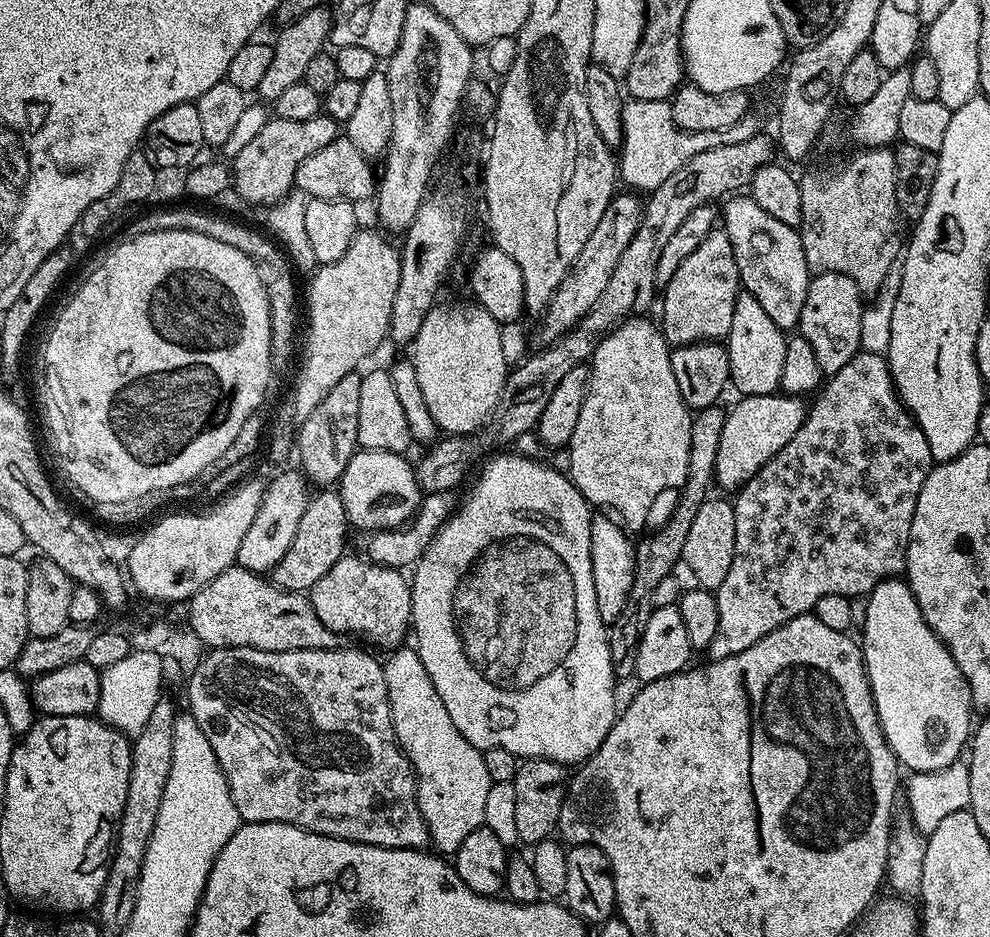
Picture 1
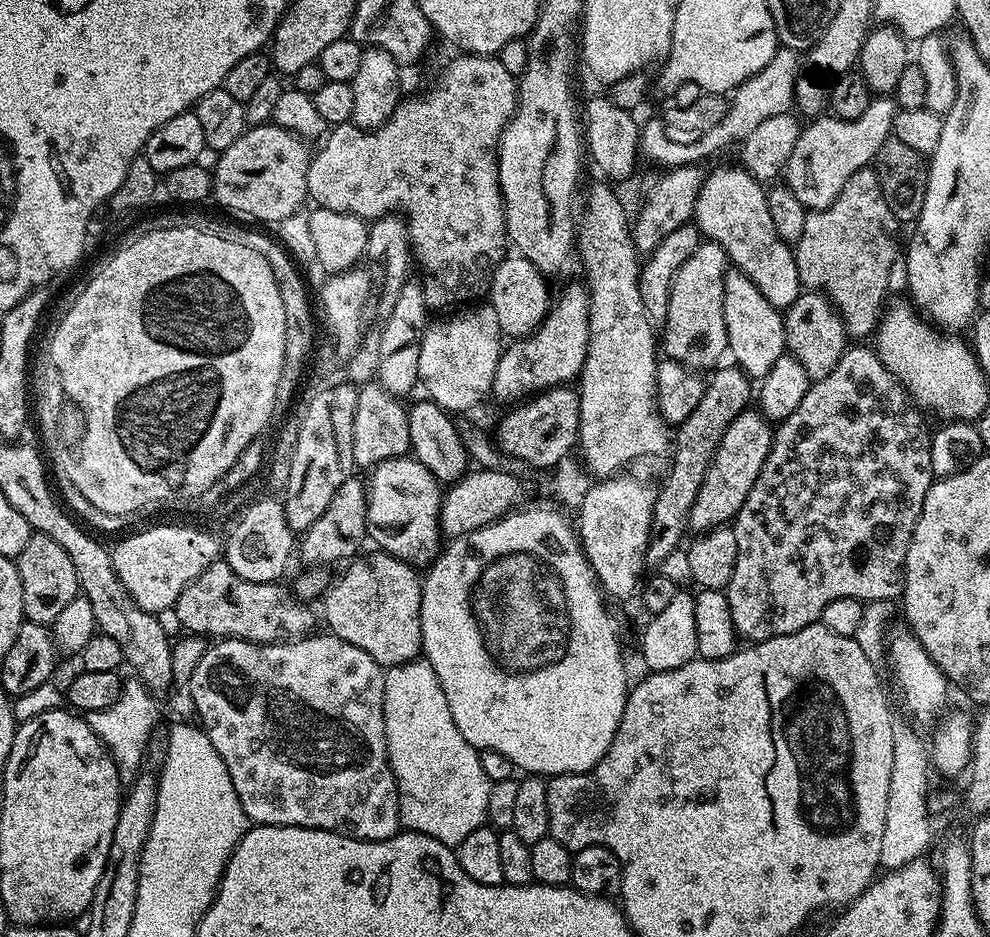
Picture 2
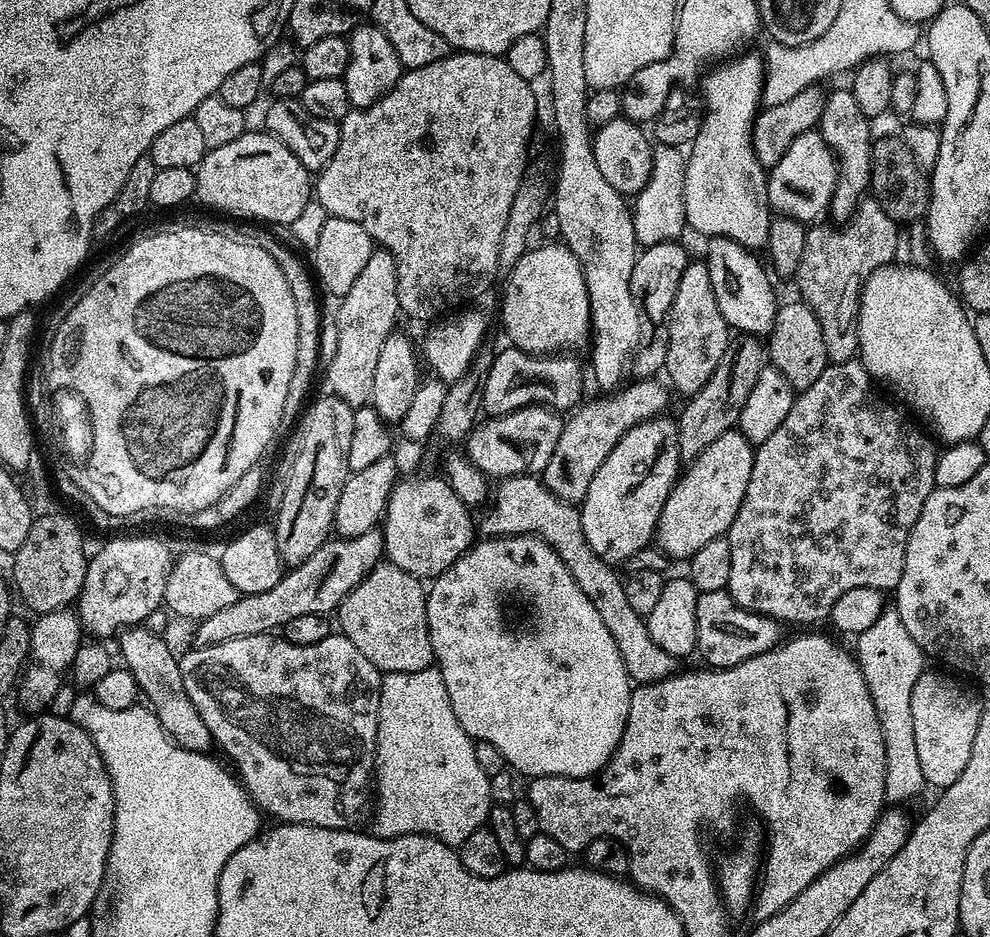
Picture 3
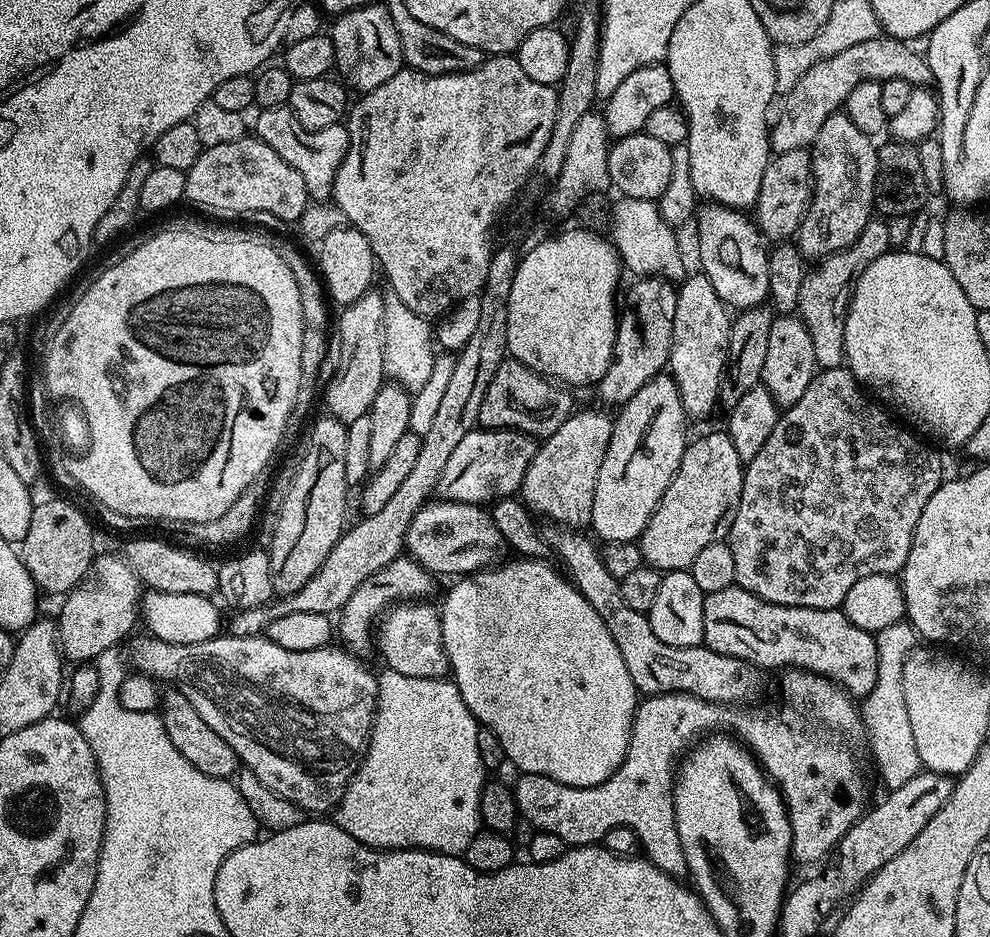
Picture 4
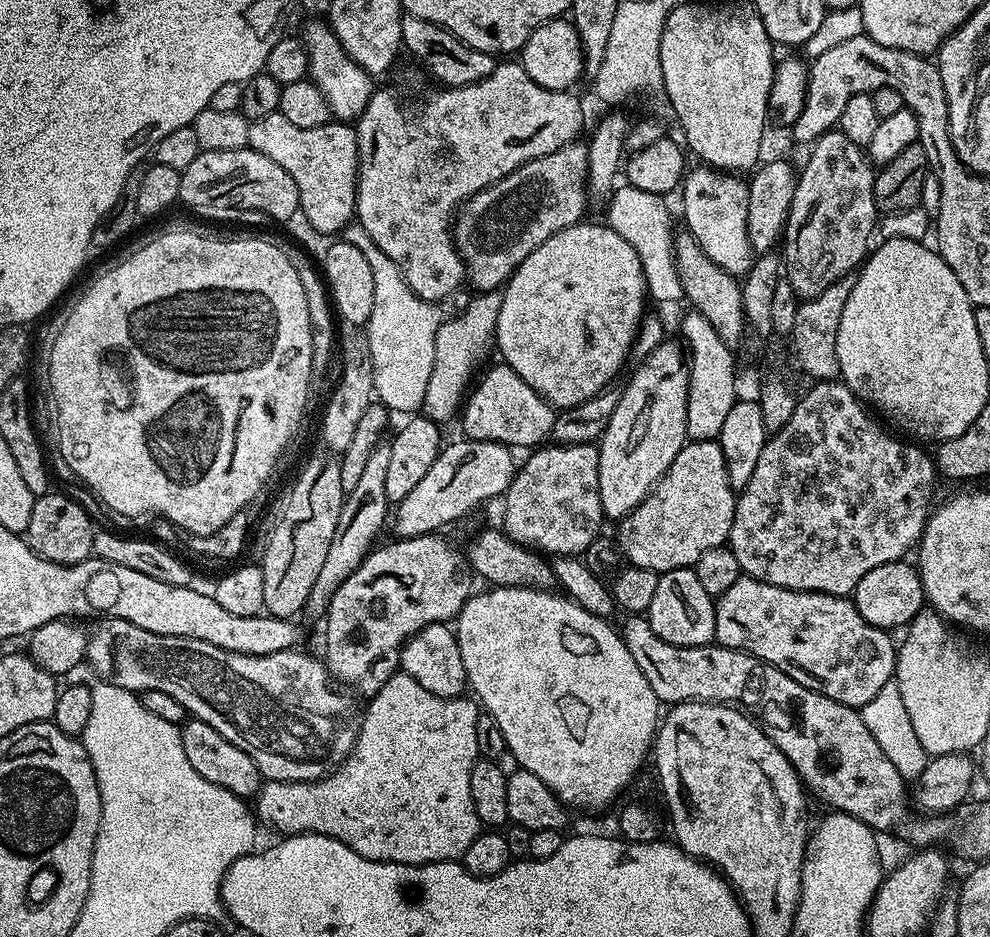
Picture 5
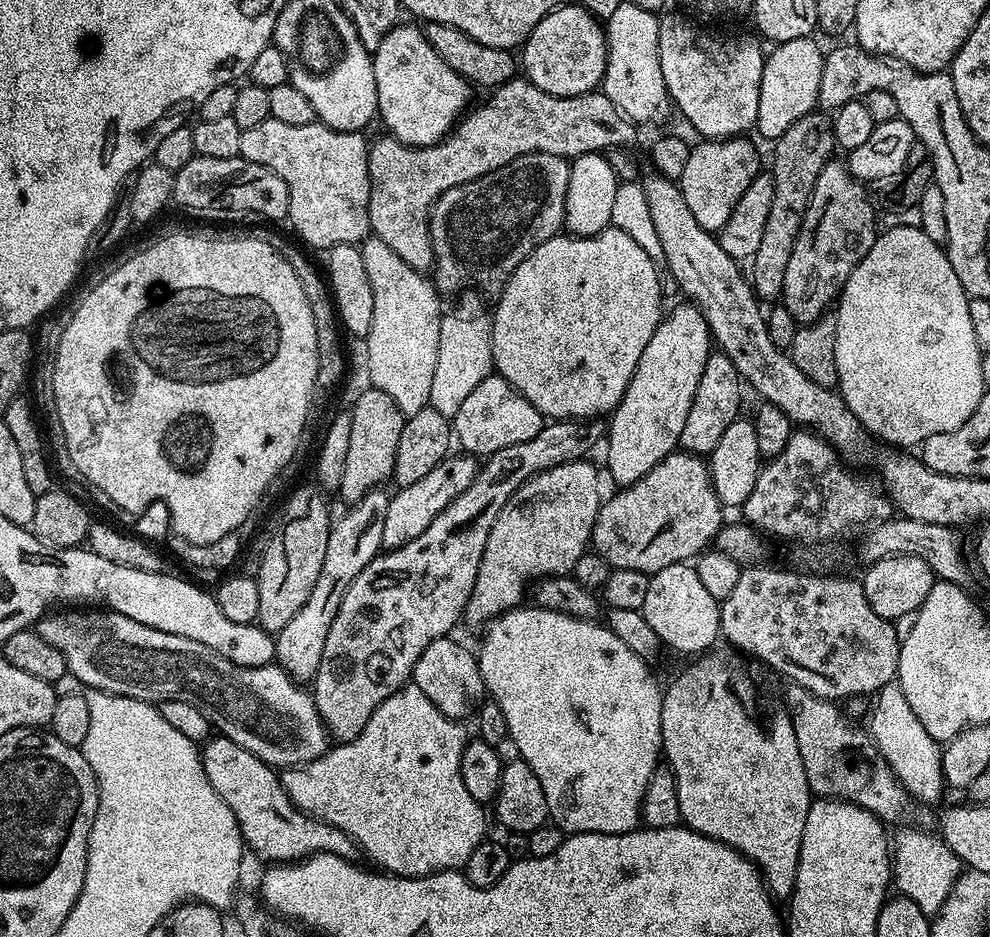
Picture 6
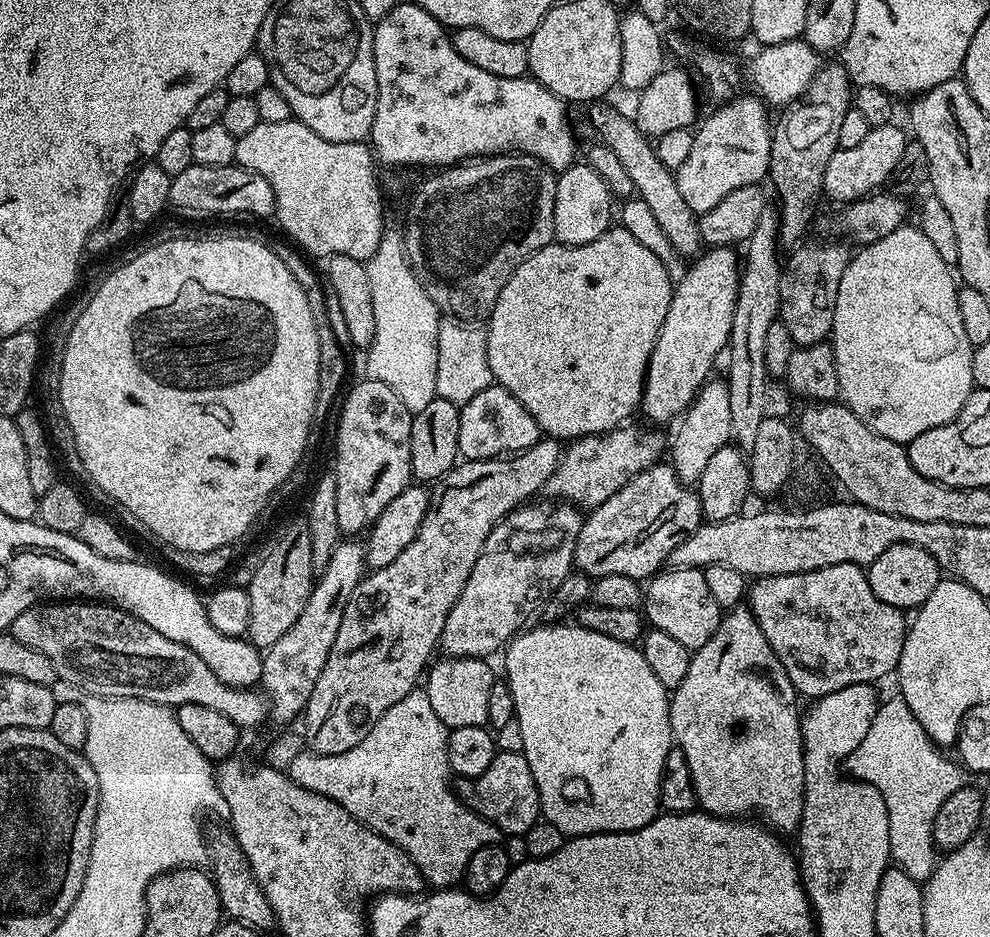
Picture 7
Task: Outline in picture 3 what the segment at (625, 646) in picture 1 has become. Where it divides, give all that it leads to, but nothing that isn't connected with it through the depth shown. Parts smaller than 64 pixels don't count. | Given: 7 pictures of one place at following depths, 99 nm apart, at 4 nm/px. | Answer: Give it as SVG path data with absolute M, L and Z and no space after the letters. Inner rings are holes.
M740 334L729 343L710 382L685 403L688 405L678 415L681 461L696 460L712 442L739 425L742 406L746 406L746 398L750 398L750 390L754 390L754 382L758 382L758 374L765 367L766 348L761 337Z

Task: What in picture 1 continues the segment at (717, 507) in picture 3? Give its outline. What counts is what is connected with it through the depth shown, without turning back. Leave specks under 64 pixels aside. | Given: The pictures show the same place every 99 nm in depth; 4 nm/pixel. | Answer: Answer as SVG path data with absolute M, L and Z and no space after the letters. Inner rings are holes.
M740 396L737 401L732 409L727 409L724 417L714 477L717 485L731 490L743 488L747 480L754 478L754 474L758 474L758 470L762 470L762 466L766 466L766 462L770 462L794 434L798 434L802 422L808 417L805 401L799 396Z

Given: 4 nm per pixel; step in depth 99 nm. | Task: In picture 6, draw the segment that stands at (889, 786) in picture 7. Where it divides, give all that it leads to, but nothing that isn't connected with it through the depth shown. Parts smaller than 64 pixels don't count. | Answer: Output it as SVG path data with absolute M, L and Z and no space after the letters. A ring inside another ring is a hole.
M899 682L881 688L875 693L874 700L876 705L873 708L871 705L870 708L870 735L873 744L913 801L921 805L934 803L939 798L940 791L945 791L946 788L940 761L941 745L934 738L930 738L930 734L926 734L926 726L922 726L922 722L918 722L918 714L910 710L910 702L906 702L906 694L902 694Z

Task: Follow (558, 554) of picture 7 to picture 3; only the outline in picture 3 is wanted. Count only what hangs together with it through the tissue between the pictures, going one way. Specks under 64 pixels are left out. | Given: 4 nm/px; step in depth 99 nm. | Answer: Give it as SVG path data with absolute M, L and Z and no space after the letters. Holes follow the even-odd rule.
M656 378L637 379L632 382L636 384L629 383L611 394L601 395L601 400L589 399L581 403L565 419L562 438L558 440L558 446L542 473L544 485L555 496L573 502L583 501L586 490L590 490L590 481L594 479L594 474L598 474L598 466L606 462L610 450L614 450L624 432L633 428L639 420L649 420L669 411L669 385L664 382L659 384L658 381Z

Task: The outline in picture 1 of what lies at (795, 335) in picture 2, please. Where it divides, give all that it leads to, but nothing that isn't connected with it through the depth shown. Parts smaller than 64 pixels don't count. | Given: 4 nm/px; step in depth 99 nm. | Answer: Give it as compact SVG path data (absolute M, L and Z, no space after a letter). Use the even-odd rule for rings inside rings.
M816 272L809 279L806 302L802 302L798 334L806 338L806 342L810 342L825 377L838 374L838 370L842 370L842 366L846 366L846 362L850 362L850 358L854 358L861 351L860 335L864 309L862 294L854 278L846 278L846 274L837 272Z

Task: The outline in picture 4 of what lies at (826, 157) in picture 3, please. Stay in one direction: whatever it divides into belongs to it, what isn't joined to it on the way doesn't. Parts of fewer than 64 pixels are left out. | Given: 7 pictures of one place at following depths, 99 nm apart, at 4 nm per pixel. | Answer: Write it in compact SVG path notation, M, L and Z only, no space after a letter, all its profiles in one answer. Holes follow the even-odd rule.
M807 148L802 150L786 150L777 152L769 159L766 174L762 174L762 190L758 190L756 207L754 209L754 223L760 229L761 236L768 242L788 242L795 237L802 218L812 201L812 154Z

